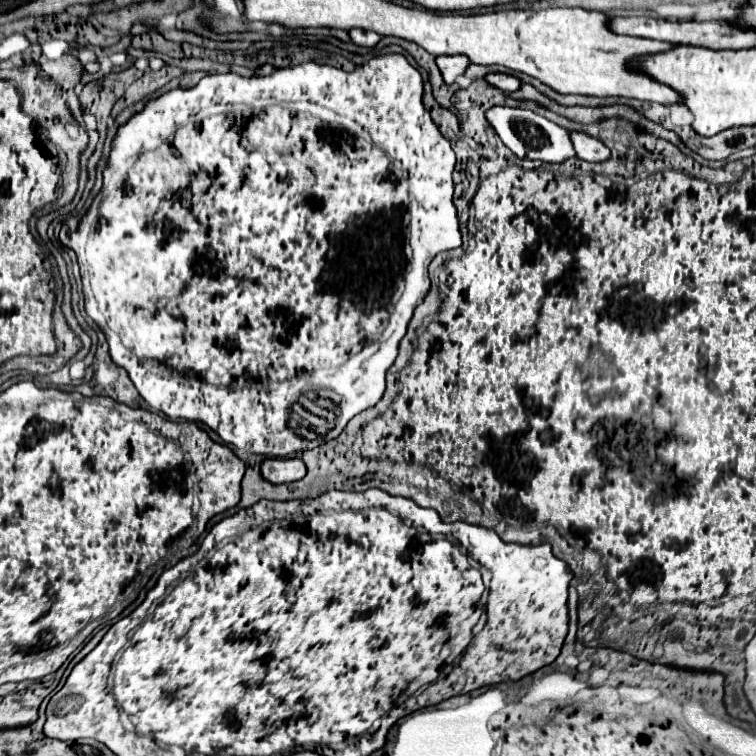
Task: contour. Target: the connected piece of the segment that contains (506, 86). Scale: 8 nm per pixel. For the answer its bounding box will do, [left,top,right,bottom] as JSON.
[484,73,520,91]

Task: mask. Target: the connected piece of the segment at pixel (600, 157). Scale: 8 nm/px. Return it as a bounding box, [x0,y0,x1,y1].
[570,133,610,163]

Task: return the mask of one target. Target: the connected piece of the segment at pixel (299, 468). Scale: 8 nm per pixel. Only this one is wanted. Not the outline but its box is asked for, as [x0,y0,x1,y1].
[260,457,306,485]

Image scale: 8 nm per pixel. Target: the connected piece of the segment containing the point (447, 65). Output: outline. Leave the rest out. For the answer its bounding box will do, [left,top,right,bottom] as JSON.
[436,55,468,85]

